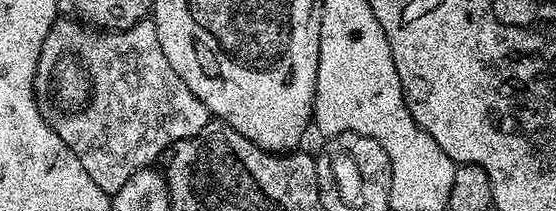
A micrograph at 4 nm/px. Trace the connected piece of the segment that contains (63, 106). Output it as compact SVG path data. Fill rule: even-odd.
M71 17L60 18L41 45L41 57L35 70L35 100L53 133L57 133L57 137L73 149L77 161L85 165L85 173L93 177L93 185L101 185L108 193L121 189L142 167L152 166L154 159L177 141L201 133L209 122L207 106L177 73L173 73L173 65L165 61L161 41L157 41L157 29L150 18L124 31L110 33Z

